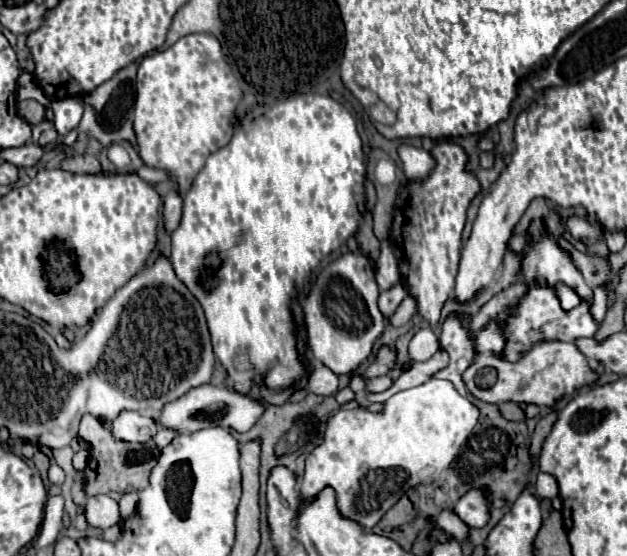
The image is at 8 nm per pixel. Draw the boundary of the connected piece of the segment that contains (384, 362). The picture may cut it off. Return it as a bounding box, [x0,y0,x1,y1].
[363,346,395,380]

